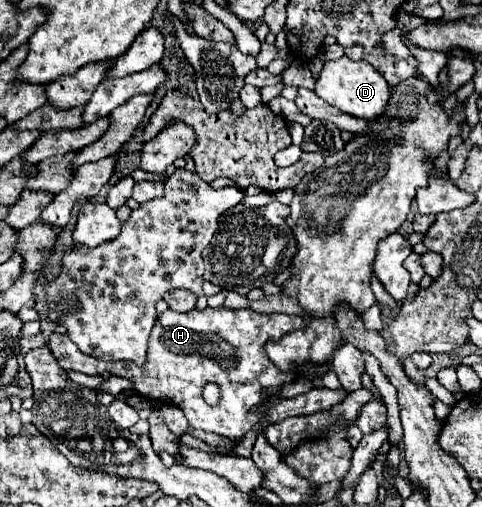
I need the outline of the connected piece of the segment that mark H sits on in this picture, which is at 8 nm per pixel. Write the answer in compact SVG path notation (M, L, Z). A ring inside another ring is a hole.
M208 306L206 310L194 310L186 314L166 310L156 320L150 338L148 362L142 368L130 362L106 364L94 360L92 356L78 352L78 346L74 346L74 342L64 334L52 334L48 342L50 348L54 348L56 360L64 370L82 372L88 376L112 370L114 374L132 380L134 390L140 392L144 398L180 406L192 428L200 428L206 432L226 436L230 440L238 440L246 432L250 432L250 428L260 420L250 418L248 412L254 406L262 406L266 402L262 392L266 390L270 396L280 396L282 386L292 384L296 380L294 372L282 372L274 368L272 360L264 350L266 342L278 340L284 334L300 328L306 328L306 320L300 316L260 314L252 308L230 310L226 306ZM208 382L222 386L222 396L216 406L208 406L202 398L202 388Z

